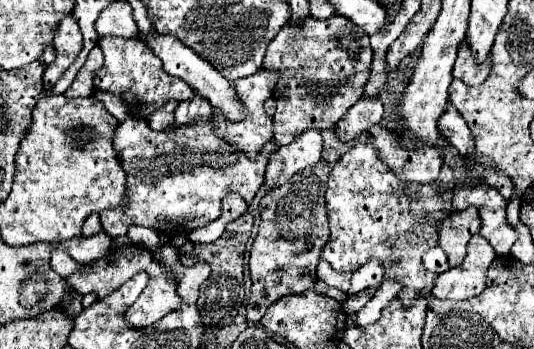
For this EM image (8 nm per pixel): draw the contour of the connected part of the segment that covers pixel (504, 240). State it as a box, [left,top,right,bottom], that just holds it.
[452,184,518,256]

